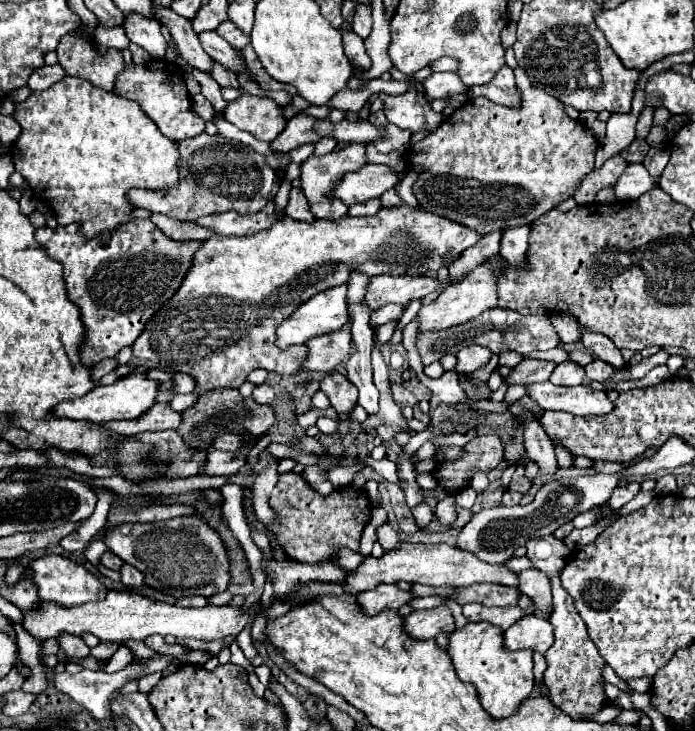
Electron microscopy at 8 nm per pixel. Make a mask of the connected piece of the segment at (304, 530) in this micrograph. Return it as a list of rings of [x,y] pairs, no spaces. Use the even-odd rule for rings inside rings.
[[[285,472],[279,476],[279,482],[271,492],[269,504],[279,516],[279,522],[269,526],[269,530],[277,534],[277,540],[289,558],[309,564],[331,558],[339,546],[347,546],[357,552],[359,538],[371,516],[365,490],[337,488],[323,498],[309,486],[305,478],[295,476],[293,472]]]

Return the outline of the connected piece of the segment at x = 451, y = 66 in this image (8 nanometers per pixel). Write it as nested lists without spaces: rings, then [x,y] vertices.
[[[443,56],[431,64],[433,72],[449,72],[449,70],[457,70],[457,66],[459,66],[459,62],[455,58],[449,58],[449,56]]]

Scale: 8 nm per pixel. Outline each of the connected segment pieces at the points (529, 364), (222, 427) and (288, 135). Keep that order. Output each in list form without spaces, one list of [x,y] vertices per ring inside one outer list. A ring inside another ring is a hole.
[[[525,358],[519,366],[513,368],[511,376],[507,378],[507,384],[533,384],[533,382],[545,382],[545,380],[549,380],[553,368],[555,368],[555,362]]]
[[[223,388],[223,390],[213,390],[209,394],[203,394],[195,406],[187,408],[181,412],[181,426],[177,428],[177,434],[183,438],[183,442],[193,448],[193,450],[201,450],[207,452],[209,446],[215,442],[217,434],[249,434],[249,436],[263,436],[267,434],[267,430],[273,426],[275,416],[273,410],[269,406],[261,406],[257,408],[257,402],[253,402],[253,398],[245,398],[239,394],[239,390],[233,388]]]
[[[299,114],[299,116],[291,118],[287,122],[285,130],[271,142],[271,150],[291,152],[305,142],[317,142],[319,136],[313,132],[313,122],[315,122],[315,118],[305,116],[305,114]]]

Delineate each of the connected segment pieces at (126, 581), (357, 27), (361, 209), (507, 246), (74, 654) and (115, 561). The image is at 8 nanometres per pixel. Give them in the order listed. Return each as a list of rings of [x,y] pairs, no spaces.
[[[125,564],[121,568],[121,584],[129,586],[129,588],[141,588],[145,584],[145,576],[135,566]]]
[[[355,4],[355,16],[353,16],[353,30],[361,38],[367,38],[371,32],[371,8],[367,4]]]
[[[375,198],[375,200],[363,202],[363,204],[349,206],[349,216],[375,216],[375,214],[377,214],[381,208],[383,208],[381,198]]]
[[[515,226],[515,228],[503,230],[501,256],[515,266],[525,266],[521,262],[525,262],[525,252],[529,246],[527,238],[529,238],[529,226]]]
[[[61,634],[55,638],[59,642],[59,650],[63,650],[69,658],[75,660],[83,660],[89,656],[89,646],[81,640],[81,636],[73,636],[73,634]]]
[[[107,550],[107,552],[101,556],[101,564],[103,564],[103,566],[107,566],[107,568],[111,568],[111,570],[119,570],[125,562],[123,562],[117,554],[113,554],[113,552],[109,552],[109,550]]]

